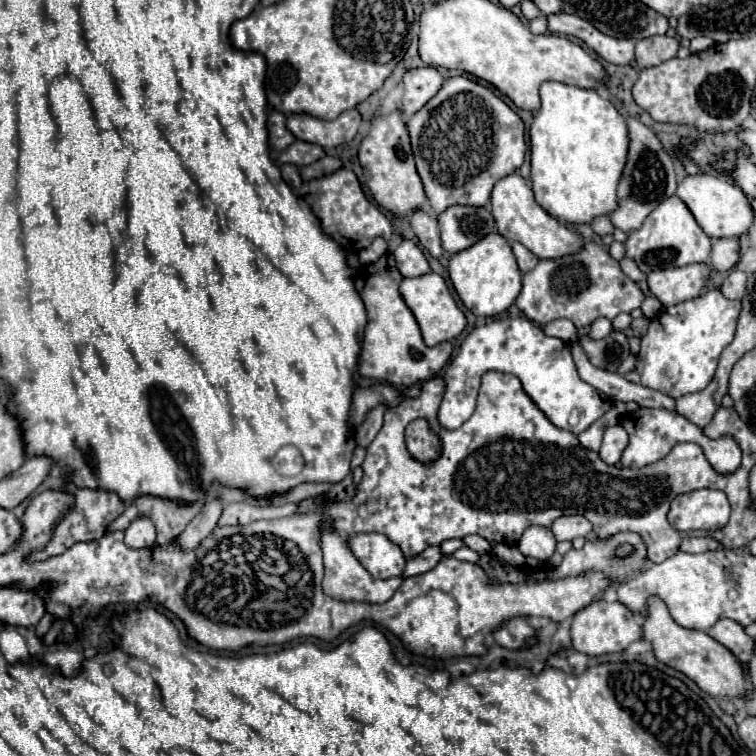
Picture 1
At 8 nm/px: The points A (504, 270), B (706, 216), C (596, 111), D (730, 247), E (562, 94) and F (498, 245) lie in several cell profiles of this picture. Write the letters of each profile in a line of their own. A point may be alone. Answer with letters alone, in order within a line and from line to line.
A F
B
C E
D

